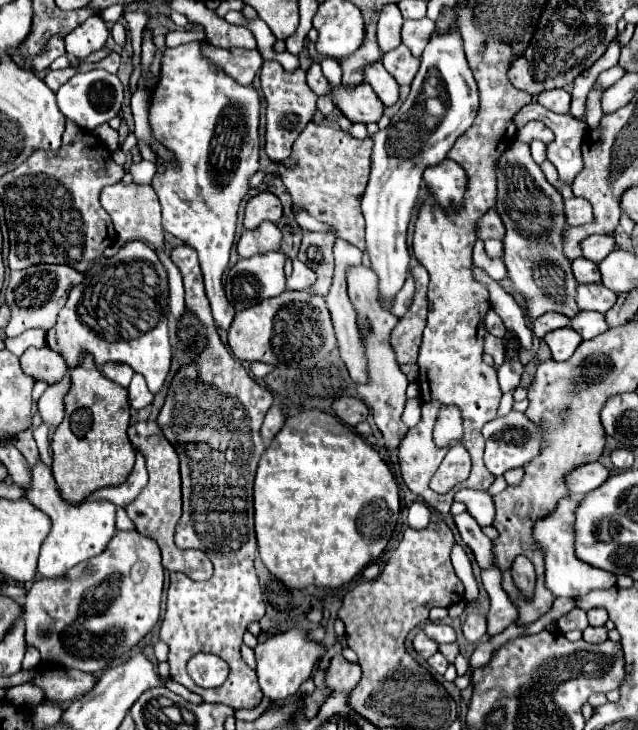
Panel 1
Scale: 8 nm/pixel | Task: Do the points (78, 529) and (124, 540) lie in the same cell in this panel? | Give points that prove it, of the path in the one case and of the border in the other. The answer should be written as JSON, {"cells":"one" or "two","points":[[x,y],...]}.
{"cells":"two","points":[[44,578],[63,578],[75,565],[100,555],[103,551],[106,551],[107,545],[118,531]]}

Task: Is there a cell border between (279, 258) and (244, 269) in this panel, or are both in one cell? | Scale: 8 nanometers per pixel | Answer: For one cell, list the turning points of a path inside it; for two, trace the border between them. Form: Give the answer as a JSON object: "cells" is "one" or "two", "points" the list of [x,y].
{"cells":"one","points":[[262,268]]}

